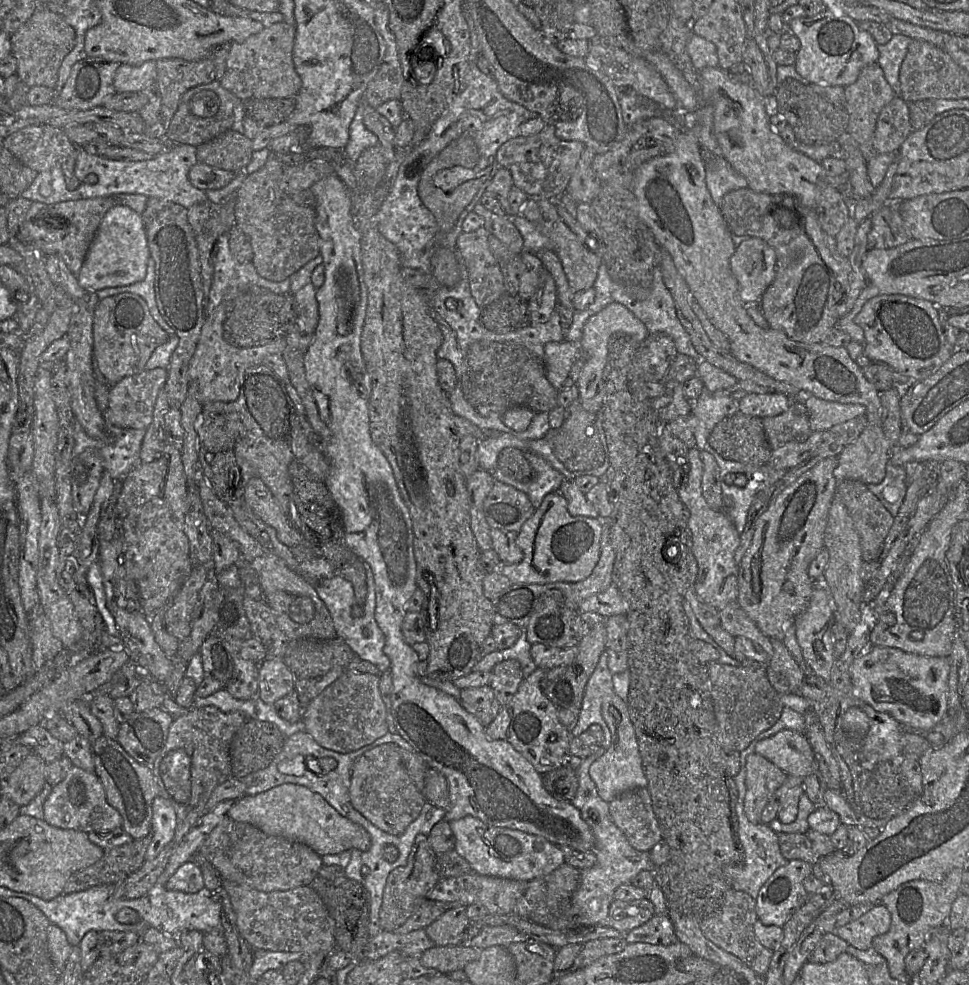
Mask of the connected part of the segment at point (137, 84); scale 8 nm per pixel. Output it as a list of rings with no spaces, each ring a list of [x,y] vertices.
[[[147,61],[141,65],[121,64],[114,76],[115,92],[152,90],[156,73],[156,61]]]

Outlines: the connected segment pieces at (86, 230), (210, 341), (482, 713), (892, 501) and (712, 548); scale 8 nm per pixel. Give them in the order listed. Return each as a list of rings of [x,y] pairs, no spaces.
[[[115,196],[70,200],[53,205],[32,202],[27,212],[27,232],[30,241],[44,256],[57,254],[63,258],[70,271],[78,275],[106,213],[117,204]]]
[[[233,300],[223,302],[212,313],[207,315],[202,326],[198,345],[190,360],[188,376],[191,382],[199,386],[203,405],[206,402],[230,402],[238,398],[244,381],[245,372],[249,367],[263,364],[263,360],[271,354],[283,354],[286,348],[286,337],[277,338],[272,342],[255,347],[235,347],[223,337],[226,319],[234,307]]]
[[[489,685],[461,690],[461,705],[487,727],[498,715],[501,705]]]
[[[886,465],[885,478],[879,484],[867,484],[869,490],[877,496],[885,508],[895,517],[903,503],[908,480],[904,465]]]
[[[698,448],[688,451],[686,481],[677,490],[683,504],[689,510],[688,528],[692,536],[692,555],[696,562],[697,574],[694,589],[704,602],[721,610],[736,601],[738,596],[738,570],[734,555],[740,544],[740,534],[724,510],[713,510],[702,494],[703,461]]]

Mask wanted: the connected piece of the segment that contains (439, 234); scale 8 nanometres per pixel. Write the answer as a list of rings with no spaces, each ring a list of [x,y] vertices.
[[[468,17],[467,22],[474,53],[469,83],[449,103],[428,136],[408,151],[389,195],[375,216],[375,225],[397,248],[402,269],[418,269],[429,276],[429,284],[423,293],[444,336],[437,356],[438,359],[450,361],[456,371],[457,383],[449,394],[453,411],[483,431],[508,433],[529,442],[546,436],[550,429],[549,413],[536,412],[525,431],[515,432],[503,423],[499,413],[481,415],[466,399],[462,389],[466,354],[469,346],[476,341],[519,344],[543,361],[545,345],[564,340],[557,310],[546,323],[529,324],[506,334],[487,330],[480,322],[482,308],[471,295],[468,273],[457,251],[457,238],[463,233],[462,223],[475,206],[471,204],[472,200],[486,181],[493,180],[501,167],[496,157],[498,149],[506,141],[521,136],[522,123],[539,117],[537,113],[505,98],[495,78],[480,70],[476,63],[476,56],[482,55],[477,25],[473,17]]]

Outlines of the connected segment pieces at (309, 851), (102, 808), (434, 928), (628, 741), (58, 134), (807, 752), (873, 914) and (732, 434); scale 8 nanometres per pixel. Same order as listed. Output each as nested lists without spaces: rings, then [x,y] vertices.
[[[227,814],[207,835],[198,854],[213,865],[222,879],[263,892],[310,886],[324,865],[321,856],[306,844],[267,835],[251,824],[231,819]]]
[[[74,765],[65,778],[52,787],[44,802],[43,813],[43,820],[61,829],[108,833],[122,826],[122,816],[108,803],[104,787],[97,775]]]
[[[467,906],[447,909],[430,924],[425,931],[435,946],[456,945],[462,943],[463,934],[472,922],[466,912]]]
[[[615,693],[605,696],[602,702],[602,717],[610,730],[611,742],[603,756],[590,766],[589,775],[598,796],[609,803],[623,792],[647,787],[647,778],[643,771],[638,741],[627,703]]]
[[[45,124],[29,125],[7,136],[1,142],[21,163],[38,173],[62,165],[62,171],[67,178],[74,176],[79,147],[70,141],[61,128]]]
[[[783,730],[758,743],[754,754],[781,769],[787,776],[804,779],[815,770],[815,757],[804,734]]]
[[[877,903],[858,919],[836,928],[835,934],[849,945],[859,950],[867,950],[876,936],[889,931],[890,925],[889,910],[883,904]]]
[[[740,410],[724,418],[713,428],[708,437],[708,443],[714,452],[723,459],[751,466],[766,465],[772,452],[762,425],[762,419],[745,415]]]

